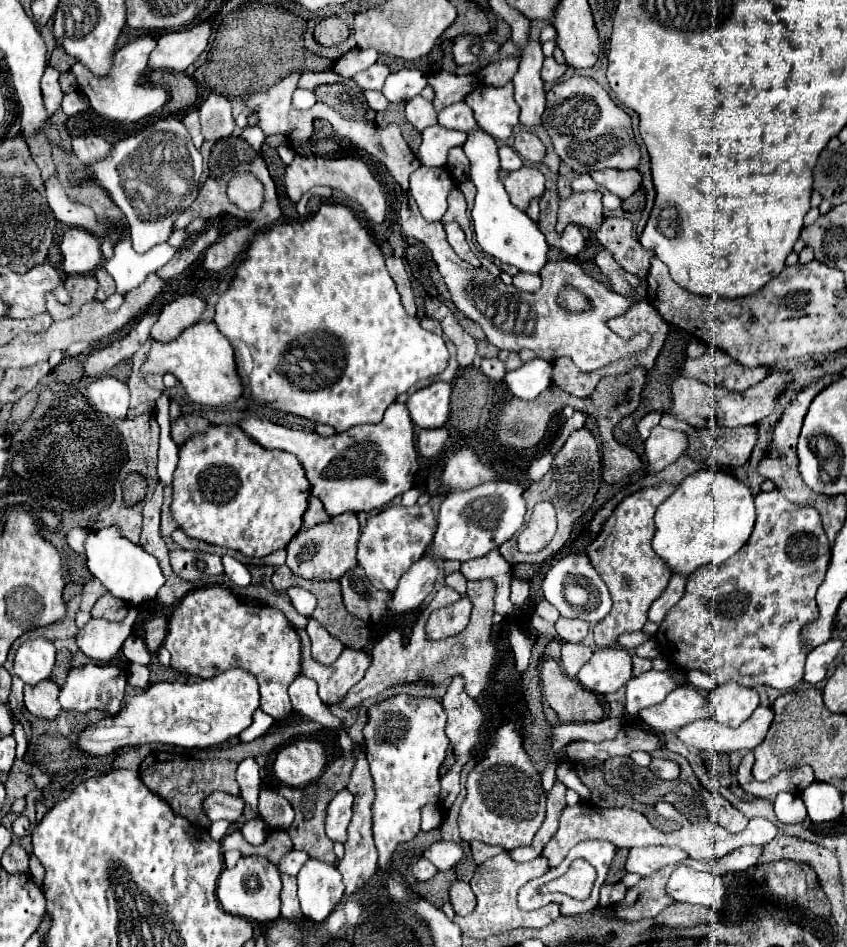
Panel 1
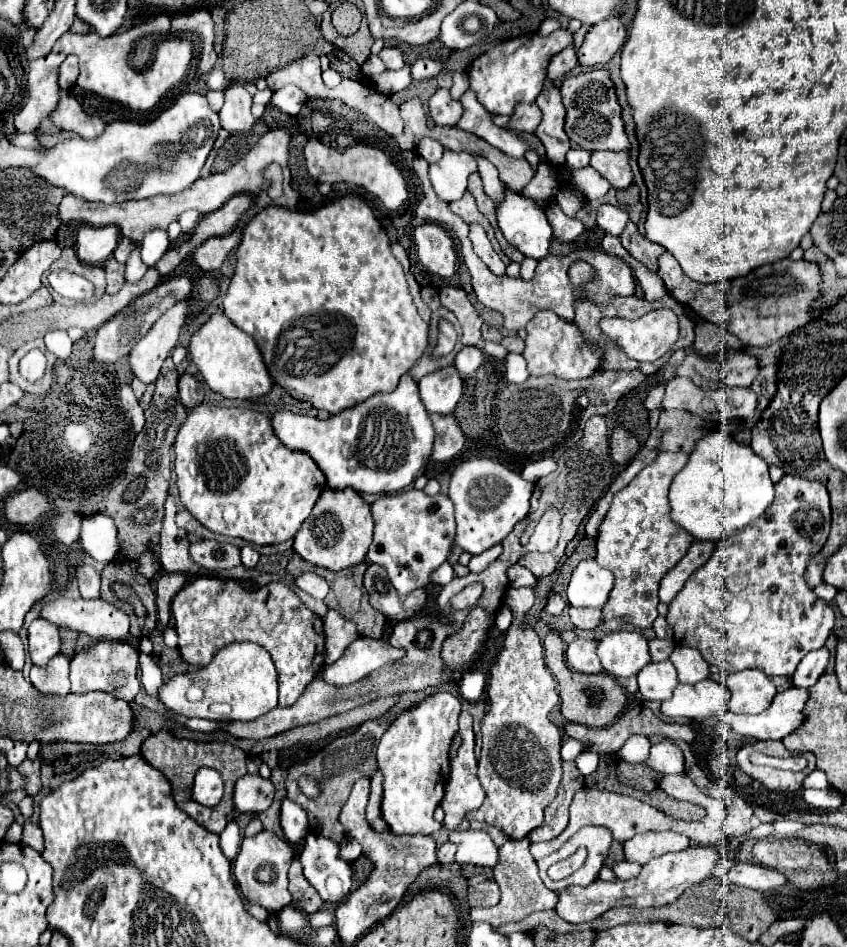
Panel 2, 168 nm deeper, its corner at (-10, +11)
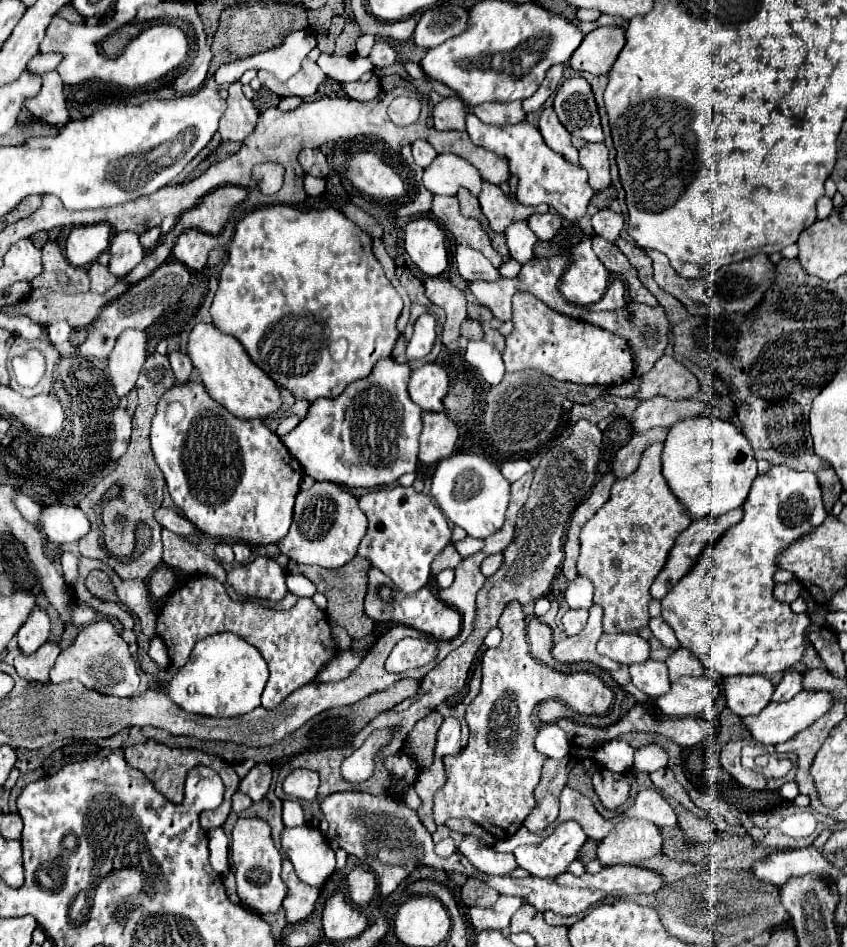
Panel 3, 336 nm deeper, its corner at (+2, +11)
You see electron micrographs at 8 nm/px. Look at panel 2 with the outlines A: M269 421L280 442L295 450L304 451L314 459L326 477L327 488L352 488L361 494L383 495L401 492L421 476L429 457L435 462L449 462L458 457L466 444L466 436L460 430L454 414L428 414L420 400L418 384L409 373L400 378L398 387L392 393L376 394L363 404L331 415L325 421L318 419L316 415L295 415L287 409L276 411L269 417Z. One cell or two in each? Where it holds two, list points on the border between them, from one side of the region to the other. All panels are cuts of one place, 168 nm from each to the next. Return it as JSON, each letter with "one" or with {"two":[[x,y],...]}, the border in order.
{"A":{"two":[[429,414],[434,430],[431,456]]}}

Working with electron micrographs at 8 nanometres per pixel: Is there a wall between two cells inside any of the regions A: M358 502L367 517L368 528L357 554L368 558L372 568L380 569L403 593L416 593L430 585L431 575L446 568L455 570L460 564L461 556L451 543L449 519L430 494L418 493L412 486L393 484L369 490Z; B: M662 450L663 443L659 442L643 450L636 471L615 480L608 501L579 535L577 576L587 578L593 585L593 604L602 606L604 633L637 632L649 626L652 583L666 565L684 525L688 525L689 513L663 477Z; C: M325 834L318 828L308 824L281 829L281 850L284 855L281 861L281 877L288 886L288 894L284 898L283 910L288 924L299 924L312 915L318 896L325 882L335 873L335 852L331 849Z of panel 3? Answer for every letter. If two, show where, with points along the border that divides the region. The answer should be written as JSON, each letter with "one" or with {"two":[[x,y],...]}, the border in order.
{"A":{"two":[[450,543],[448,542],[431,561],[430,572],[432,574]]},"B":"one","C":{"two":[[284,857],[286,856],[289,859],[299,878],[319,888]]}}

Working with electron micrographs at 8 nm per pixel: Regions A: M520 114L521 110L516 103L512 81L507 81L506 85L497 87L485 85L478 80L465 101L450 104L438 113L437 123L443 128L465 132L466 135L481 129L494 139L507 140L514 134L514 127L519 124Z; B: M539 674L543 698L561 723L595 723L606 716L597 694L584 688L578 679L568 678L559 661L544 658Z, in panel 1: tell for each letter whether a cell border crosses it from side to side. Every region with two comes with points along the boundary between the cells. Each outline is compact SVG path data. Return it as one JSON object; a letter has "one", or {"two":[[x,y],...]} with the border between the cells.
{"A":{"two":[[465,100],[465,103],[473,112],[473,117],[479,128]]},"B":"one"}

